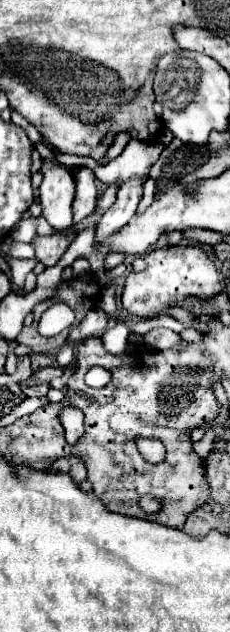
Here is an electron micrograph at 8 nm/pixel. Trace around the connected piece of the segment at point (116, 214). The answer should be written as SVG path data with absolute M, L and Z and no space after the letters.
M146 177L142 181L130 179L120 185L116 203L102 215L102 219L96 227L96 233L94 233L96 245L100 245L108 237L112 237L112 233L118 233L130 221L130 217L136 213L136 207L142 199L142 183L144 181L146 181Z

